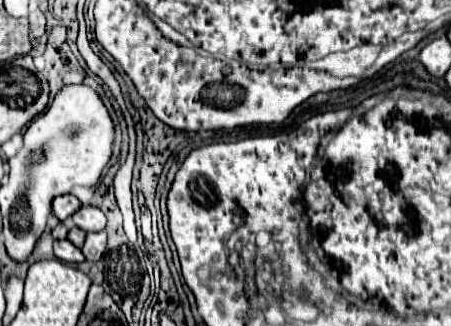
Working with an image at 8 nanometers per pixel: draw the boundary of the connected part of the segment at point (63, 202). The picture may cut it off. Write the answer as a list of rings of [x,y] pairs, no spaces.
[[[61,195],[61,197],[55,197],[53,199],[53,215],[59,219],[59,221],[65,221],[67,217],[71,217],[77,209],[79,209],[79,199],[73,197],[73,195]]]

